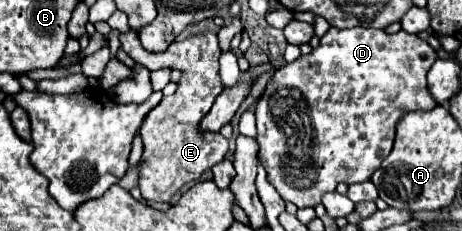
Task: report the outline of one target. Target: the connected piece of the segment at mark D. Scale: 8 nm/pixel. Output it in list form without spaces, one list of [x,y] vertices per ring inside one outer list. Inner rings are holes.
[[[330,28],[322,38],[320,38],[320,46],[314,48],[310,54],[302,54],[296,62],[292,64],[286,64],[282,68],[278,68],[264,94],[260,96],[258,104],[256,104],[256,128],[258,128],[258,146],[260,146],[260,152],[258,152],[258,158],[262,162],[262,166],[266,168],[268,172],[268,182],[276,188],[276,192],[282,196],[282,200],[286,202],[292,202],[296,204],[298,208],[306,208],[306,206],[316,206],[320,204],[322,196],[326,192],[334,192],[336,186],[340,182],[344,184],[358,184],[358,182],[366,182],[370,180],[370,176],[374,174],[374,170],[380,168],[382,160],[390,154],[392,150],[392,144],[394,144],[394,130],[396,130],[396,124],[398,120],[406,114],[406,112],[412,112],[412,110],[432,110],[436,108],[436,100],[432,98],[432,94],[428,92],[426,88],[426,72],[432,68],[434,60],[436,60],[436,52],[424,42],[420,40],[416,34],[408,34],[404,30],[396,32],[396,34],[386,34],[384,30],[372,30],[372,28],[346,28],[346,30],[336,30],[336,28]]]

